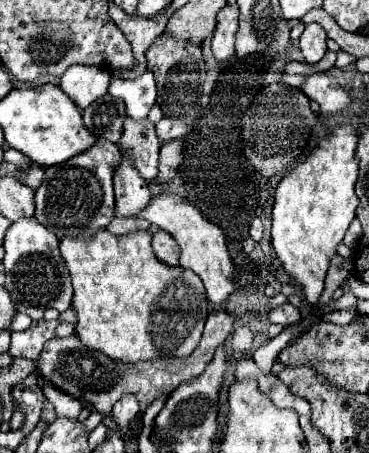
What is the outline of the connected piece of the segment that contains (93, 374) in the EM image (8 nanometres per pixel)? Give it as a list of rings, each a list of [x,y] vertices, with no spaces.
[[[224,310],[212,312],[206,320],[204,334],[198,348],[184,360],[158,358],[158,360],[146,360],[146,362],[122,362],[122,360],[112,360],[106,354],[84,346],[76,334],[68,338],[52,338],[52,342],[44,346],[44,356],[40,356],[40,360],[36,362],[38,374],[46,378],[48,382],[52,382],[56,388],[64,390],[66,394],[78,398],[80,402],[90,404],[96,412],[110,412],[116,400],[120,400],[122,394],[128,394],[128,392],[136,394],[140,410],[145,412],[158,396],[168,396],[178,384],[192,380],[204,372],[204,366],[212,360],[214,350],[220,344],[224,344],[226,338],[230,336],[232,322],[234,318],[228,312]]]

